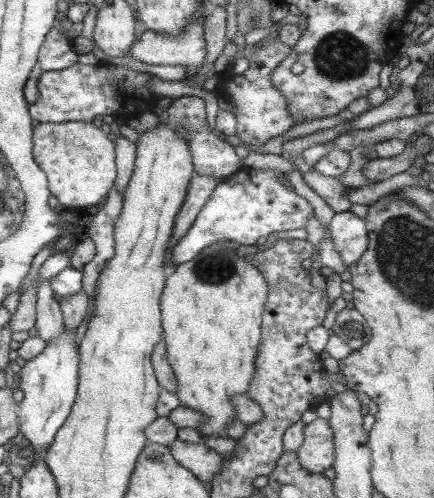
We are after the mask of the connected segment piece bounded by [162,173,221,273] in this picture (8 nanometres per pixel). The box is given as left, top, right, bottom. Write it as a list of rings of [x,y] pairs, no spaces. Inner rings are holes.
[[[194,174],[189,182],[189,190],[186,192],[185,202],[182,204],[181,211],[174,219],[174,229],[171,232],[169,244],[166,246],[163,265],[166,272],[170,273],[176,268],[172,260],[172,246],[182,238],[183,234],[193,225],[197,214],[205,205],[211,192],[216,188],[220,178],[212,178],[204,175]]]

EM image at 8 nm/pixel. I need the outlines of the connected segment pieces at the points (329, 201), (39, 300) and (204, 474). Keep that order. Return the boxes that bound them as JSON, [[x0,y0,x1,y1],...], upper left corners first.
[[302,170,351,214],[34,280,64,342],[167,437,222,482]]

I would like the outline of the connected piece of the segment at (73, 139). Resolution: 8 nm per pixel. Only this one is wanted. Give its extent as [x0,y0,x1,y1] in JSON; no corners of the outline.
[33,123,115,208]

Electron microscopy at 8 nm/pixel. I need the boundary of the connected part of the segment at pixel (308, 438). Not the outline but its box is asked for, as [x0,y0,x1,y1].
[295,417,334,474]

